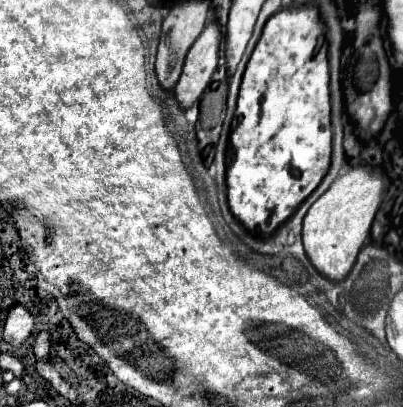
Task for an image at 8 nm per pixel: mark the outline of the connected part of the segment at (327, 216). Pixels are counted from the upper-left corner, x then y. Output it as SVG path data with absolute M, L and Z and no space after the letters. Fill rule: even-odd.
M369 166L347 168L331 188L311 206L303 220L303 244L311 264L331 282L341 282L355 266L359 250L367 244L373 218L379 210L387 176Z

